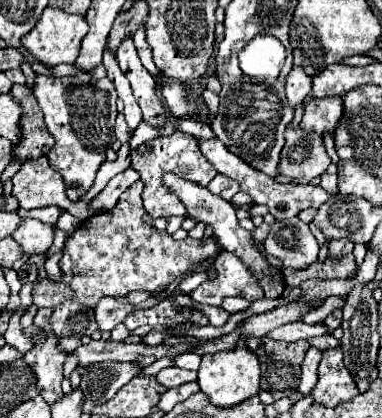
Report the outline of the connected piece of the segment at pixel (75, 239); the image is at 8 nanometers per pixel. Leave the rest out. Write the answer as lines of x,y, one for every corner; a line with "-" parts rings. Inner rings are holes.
135,181
119,197
119,201
113,209
103,211
99,215
93,215
79,225
79,229
65,241
65,251
59,261
59,267
63,271
61,283
55,285
47,277
41,285
35,285
33,303
37,307
51,307
53,309
57,303
61,303
65,299
81,301
83,305
95,307
97,301
101,299
101,295
113,297
113,295
127,295
129,291
165,291
165,289
171,289
171,283
175,283
177,279
191,277
191,273
189,273
191,267
195,267
195,271
199,271
207,259
217,257
221,247
215,237
207,237
205,241
197,241
191,237
187,237
183,241
175,241
171,235
167,235
167,231
159,231
155,225
147,225
143,221
143,217
149,213
143,207
141,193
143,193
143,183

